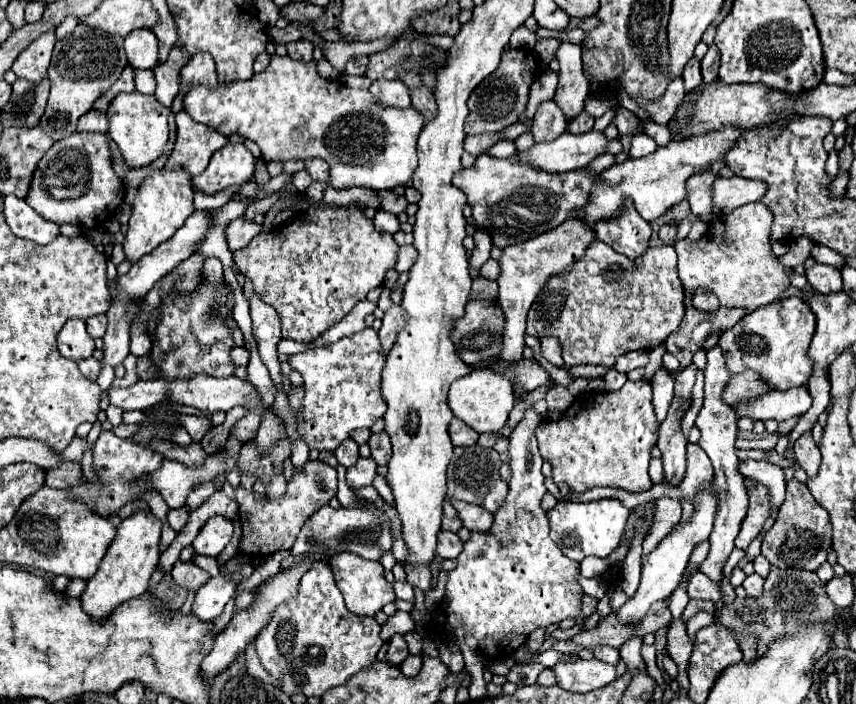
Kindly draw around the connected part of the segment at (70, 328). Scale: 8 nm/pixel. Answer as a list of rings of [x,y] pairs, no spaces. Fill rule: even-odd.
[[[72,318],[64,324],[64,328],[58,334],[58,350],[62,356],[70,360],[82,360],[92,356],[94,338],[88,336],[84,320]]]

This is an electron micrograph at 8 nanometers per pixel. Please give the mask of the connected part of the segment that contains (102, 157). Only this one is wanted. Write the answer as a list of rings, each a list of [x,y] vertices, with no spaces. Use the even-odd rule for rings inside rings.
[[[76,132],[54,142],[36,166],[26,202],[46,220],[56,224],[70,222],[92,230],[110,218],[124,202],[124,186],[112,168],[108,134]],[[74,182],[82,184],[74,186]]]

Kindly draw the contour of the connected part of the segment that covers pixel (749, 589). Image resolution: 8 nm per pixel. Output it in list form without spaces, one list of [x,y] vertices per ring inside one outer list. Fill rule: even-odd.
[[[752,574],[752,576],[746,576],[742,586],[744,586],[748,596],[760,596],[762,594],[762,584],[764,584],[764,578],[760,578],[758,574]]]

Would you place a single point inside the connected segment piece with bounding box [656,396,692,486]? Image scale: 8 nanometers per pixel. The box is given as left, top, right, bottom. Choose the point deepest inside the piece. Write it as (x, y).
(672, 443)

